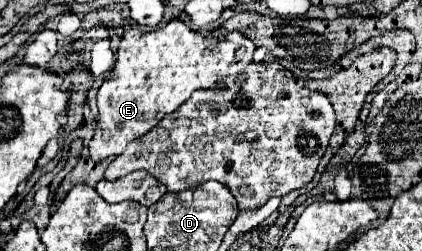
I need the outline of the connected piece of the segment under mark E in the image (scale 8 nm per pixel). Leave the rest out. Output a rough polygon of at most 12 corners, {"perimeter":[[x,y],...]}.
{"perimeter":[[180,19],[120,41],[98,89],[94,161],[252,63],[236,31]]}

